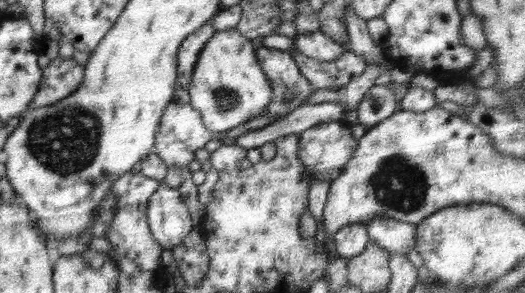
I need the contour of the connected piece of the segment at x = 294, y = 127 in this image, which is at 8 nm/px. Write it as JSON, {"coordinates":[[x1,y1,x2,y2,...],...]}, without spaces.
{"coordinates":[[343,101,313,105,307,103,266,127,238,136,235,144,246,151,260,148,263,144,275,141,286,134,305,132,307,128,311,128,315,124,329,122,329,120,341,121,343,114,345,114,345,103]]}

